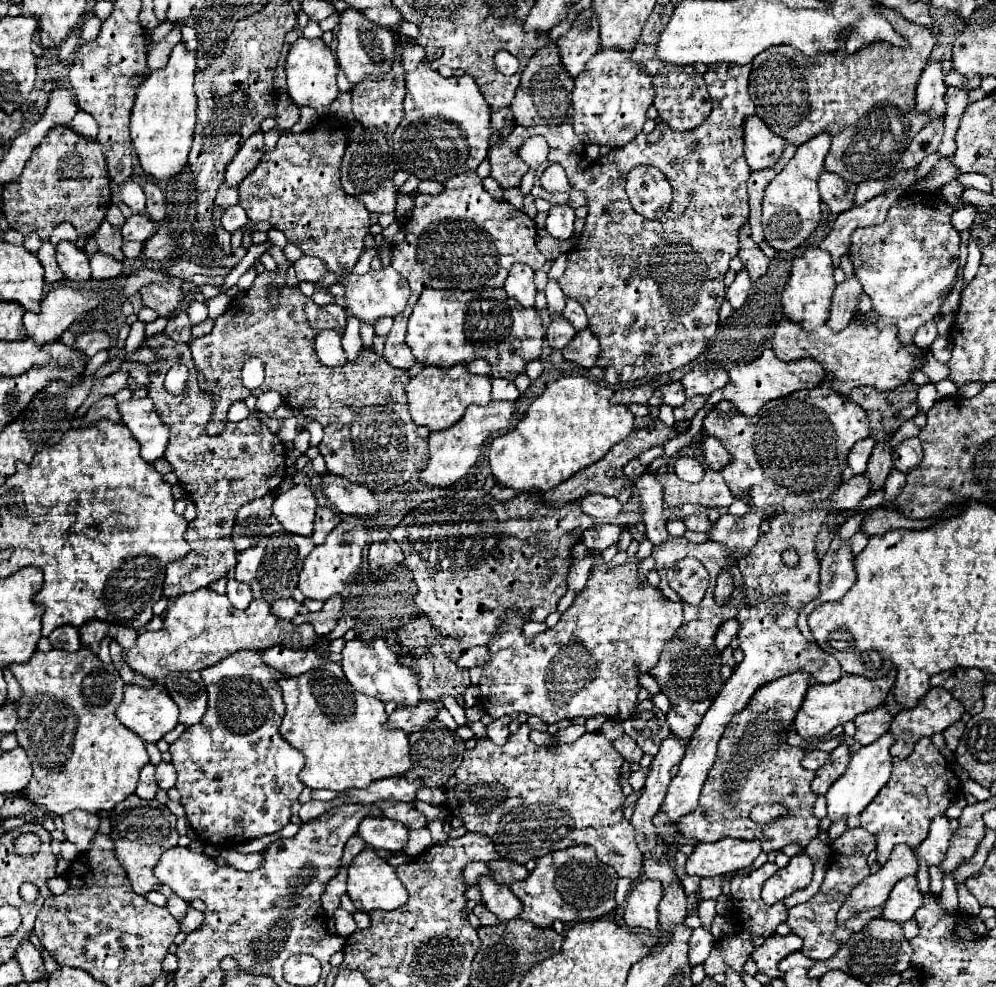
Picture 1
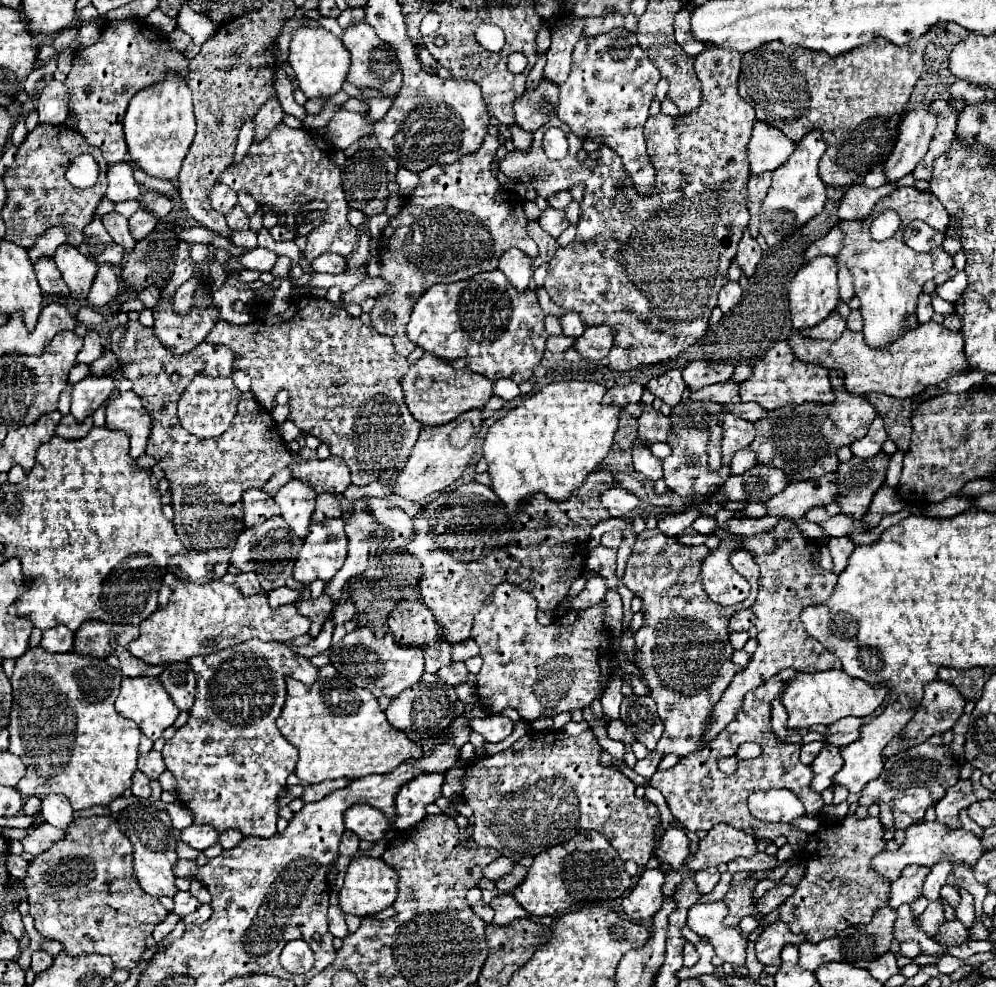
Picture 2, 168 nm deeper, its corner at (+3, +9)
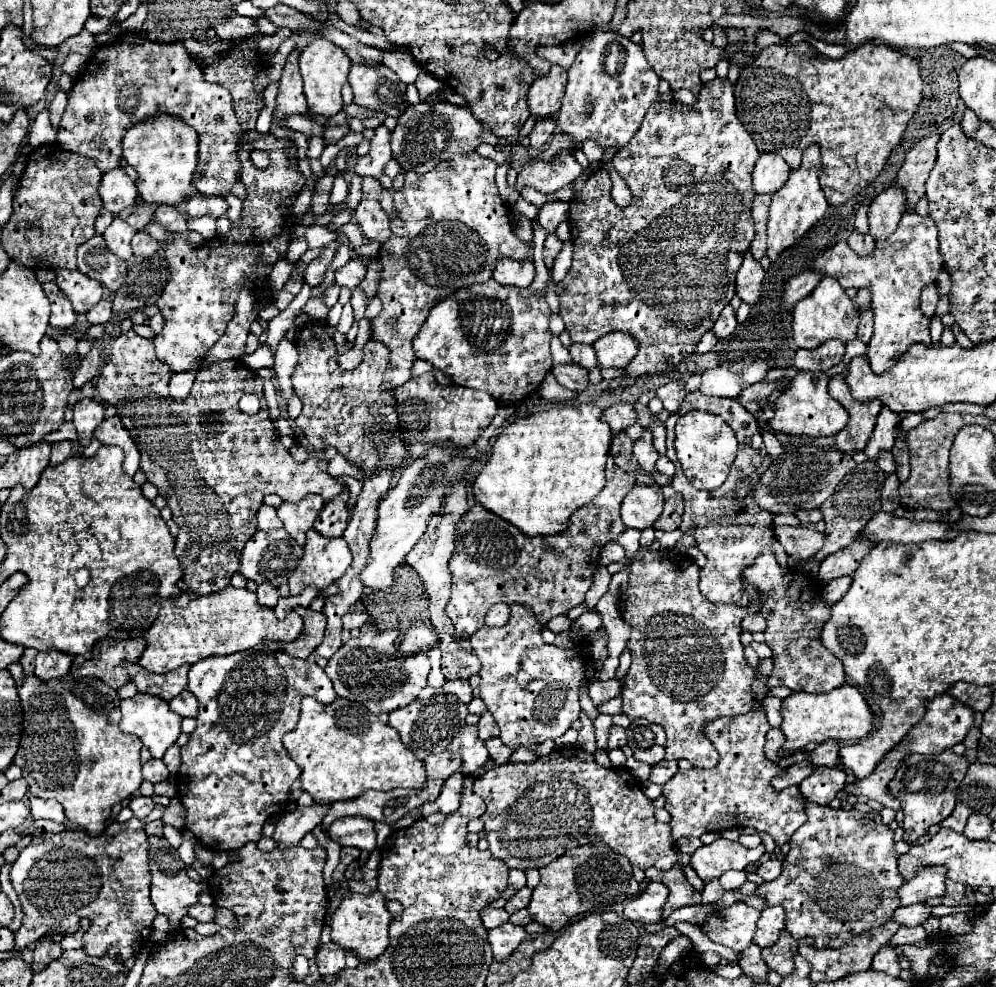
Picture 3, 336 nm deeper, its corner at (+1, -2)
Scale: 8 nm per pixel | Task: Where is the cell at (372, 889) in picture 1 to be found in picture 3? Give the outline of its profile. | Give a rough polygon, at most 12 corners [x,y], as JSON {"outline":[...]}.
{"outline":[[380,891],[352,893],[332,913],[332,943],[372,961],[392,915]]}

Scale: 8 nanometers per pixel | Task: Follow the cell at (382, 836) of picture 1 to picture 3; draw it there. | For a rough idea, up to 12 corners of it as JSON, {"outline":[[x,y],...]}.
{"outline":[[342,817],[326,835],[340,847],[376,849],[374,821]]}

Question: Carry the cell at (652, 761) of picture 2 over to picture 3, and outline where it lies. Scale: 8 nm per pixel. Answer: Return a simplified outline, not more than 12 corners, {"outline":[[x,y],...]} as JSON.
{"outline":[[678,761],[652,767],[652,783],[668,783],[678,773]]}

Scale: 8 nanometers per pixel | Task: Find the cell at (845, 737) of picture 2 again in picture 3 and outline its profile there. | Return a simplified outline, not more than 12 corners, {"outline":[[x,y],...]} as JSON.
{"outline":[[838,741],[822,743],[810,751],[812,767],[836,767]]}

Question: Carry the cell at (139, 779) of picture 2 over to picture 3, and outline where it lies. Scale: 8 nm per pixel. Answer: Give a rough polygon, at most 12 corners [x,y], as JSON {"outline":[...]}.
{"outline":[[132,797],[134,817],[144,821],[154,809],[152,797]]}

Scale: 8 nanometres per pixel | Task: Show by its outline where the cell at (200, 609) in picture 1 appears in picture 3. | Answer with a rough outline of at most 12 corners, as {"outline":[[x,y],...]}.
{"outline":[[232,585],[178,609],[166,599],[140,665],[168,673],[212,655],[294,641],[284,621]]}

